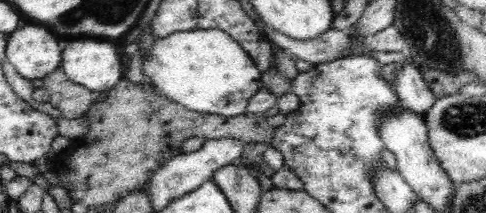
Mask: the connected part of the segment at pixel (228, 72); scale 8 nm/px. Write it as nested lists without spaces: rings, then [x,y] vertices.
[[[208,29],[182,31],[157,38],[143,58],[143,73],[150,84],[167,99],[185,106],[194,113],[218,114],[223,117],[239,116],[247,110],[249,98],[262,87],[262,72],[247,51],[223,30]]]

